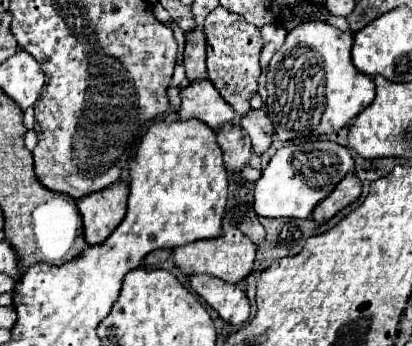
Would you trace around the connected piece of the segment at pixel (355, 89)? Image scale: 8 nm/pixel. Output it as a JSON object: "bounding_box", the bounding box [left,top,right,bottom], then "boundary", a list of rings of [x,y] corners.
{"bounding_box":[267,20,375,144],"boundary":[[[309,20],[287,32],[283,46],[273,54],[267,74],[267,116],[275,124],[275,134],[285,144],[299,144],[317,140],[319,136],[341,130],[357,114],[361,114],[375,98],[375,84],[371,76],[361,74],[351,62],[353,32],[337,30],[327,22]]]}

